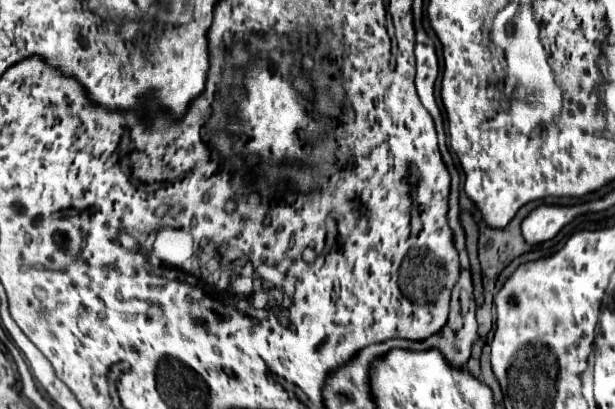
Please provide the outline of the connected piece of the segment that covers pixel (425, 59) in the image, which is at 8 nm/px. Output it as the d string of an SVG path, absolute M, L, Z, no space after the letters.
M420 23L420 37L416 37L416 89L420 95L420 101L424 107L432 113L438 131L444 133L444 123L442 123L442 113L434 97L434 83L438 77L438 57L436 57L436 47L430 35L426 33L424 25Z

